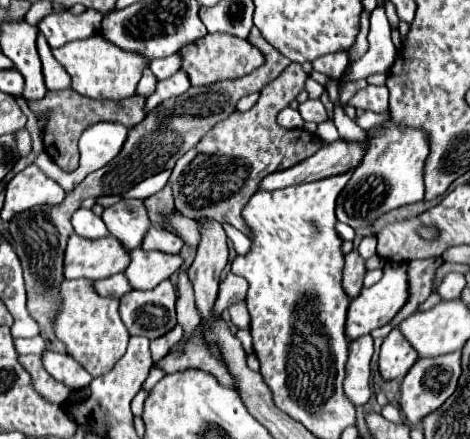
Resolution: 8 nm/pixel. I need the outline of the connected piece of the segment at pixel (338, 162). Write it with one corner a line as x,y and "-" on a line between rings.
339,139
335,143
329,143
327,147
321,147
315,155
303,159
295,167
269,173
259,183
259,191
275,191
289,185
311,183
315,179
323,179
325,175
339,175
343,171
351,171
351,167
357,167
361,159
361,147
355,147
355,143
343,143

